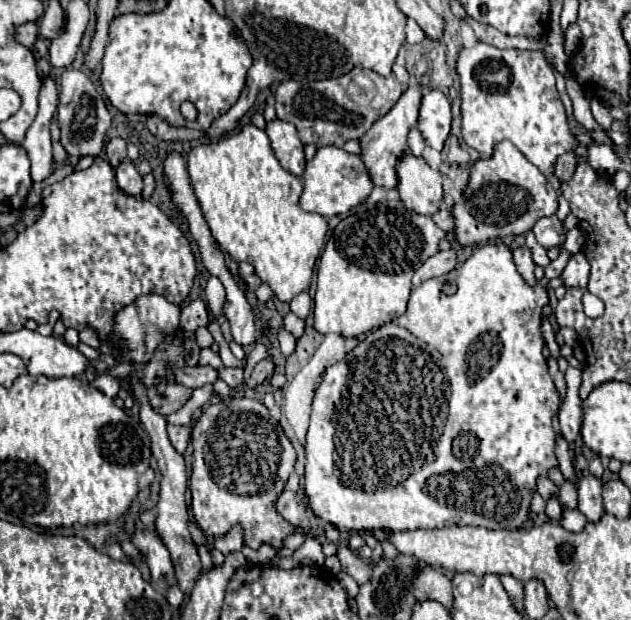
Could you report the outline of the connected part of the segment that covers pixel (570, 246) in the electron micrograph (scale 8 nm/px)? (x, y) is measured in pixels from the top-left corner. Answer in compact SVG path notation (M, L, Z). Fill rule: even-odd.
M578 227L568 230L566 235L566 241L564 243L564 248L571 255L575 255L581 252L583 244L585 244L585 234L583 234L583 232L581 232Z

